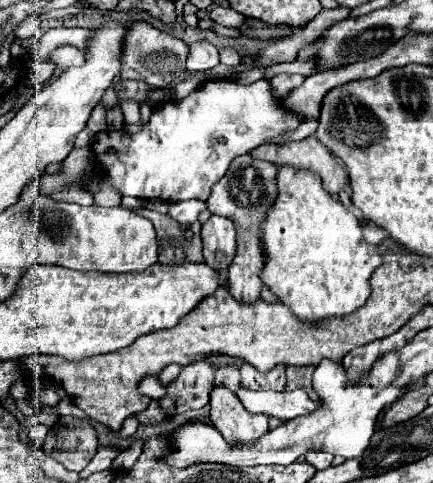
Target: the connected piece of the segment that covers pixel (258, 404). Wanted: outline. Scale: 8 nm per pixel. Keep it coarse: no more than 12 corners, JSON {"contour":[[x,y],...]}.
{"contour":[[239,388],[251,414],[283,422],[313,412],[305,390],[263,392]]}

